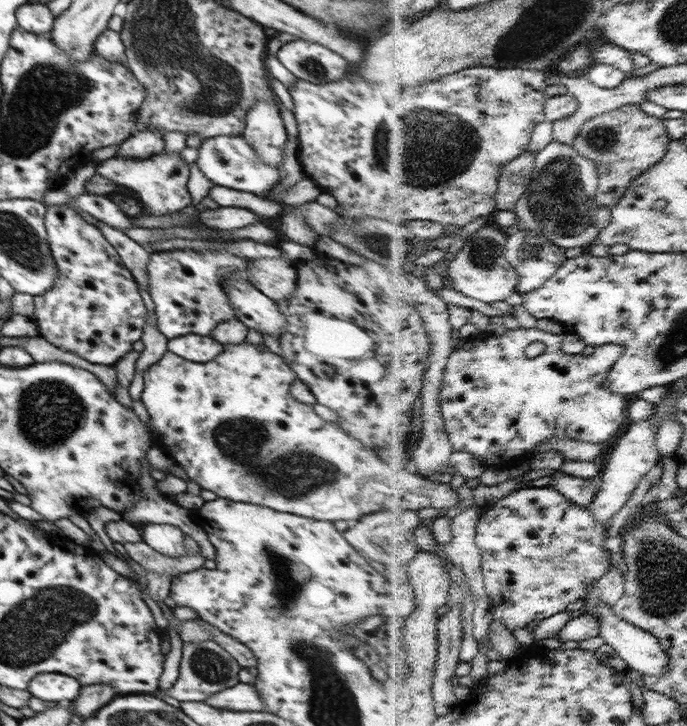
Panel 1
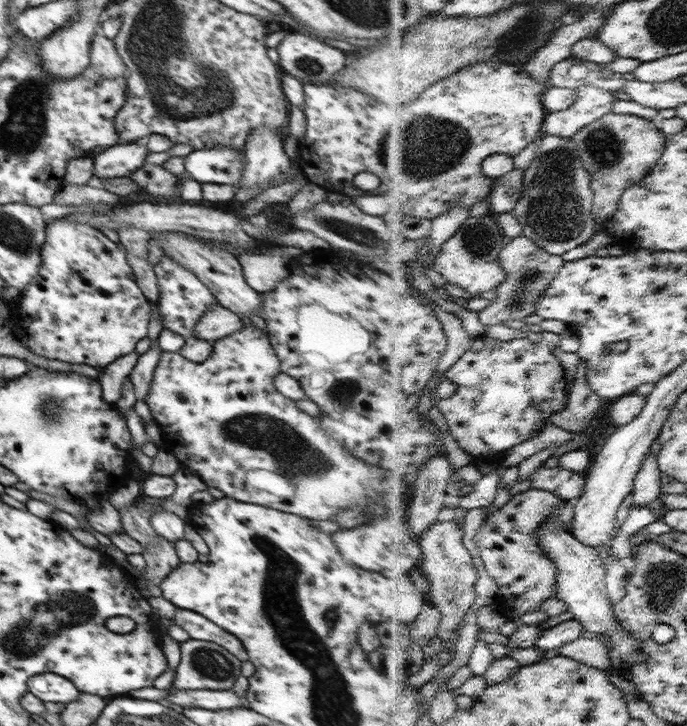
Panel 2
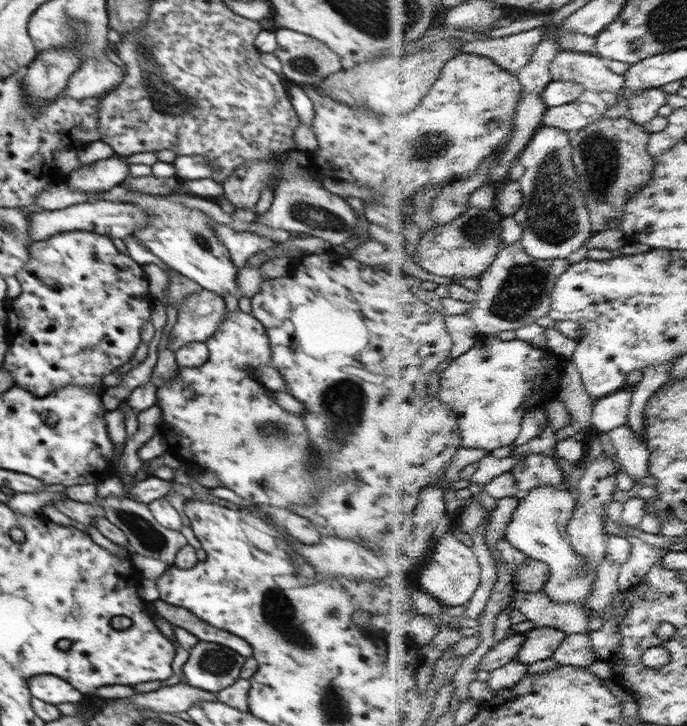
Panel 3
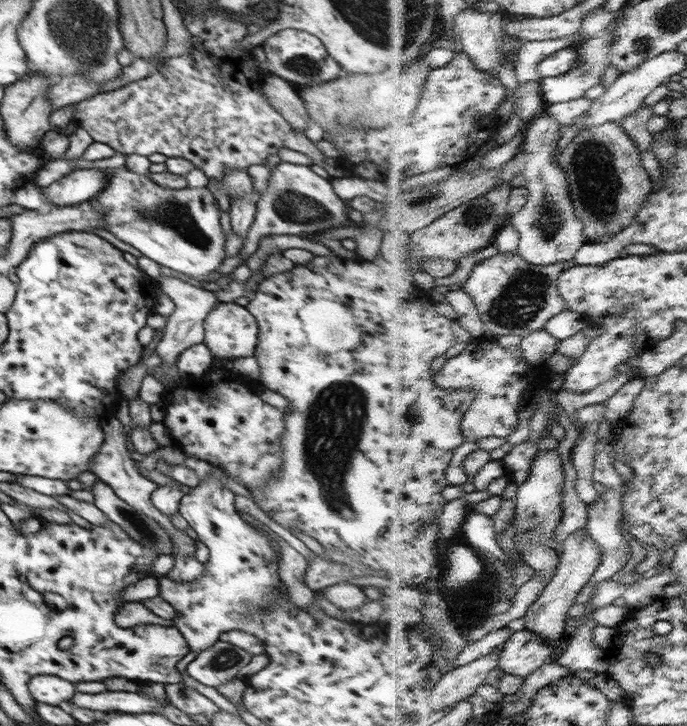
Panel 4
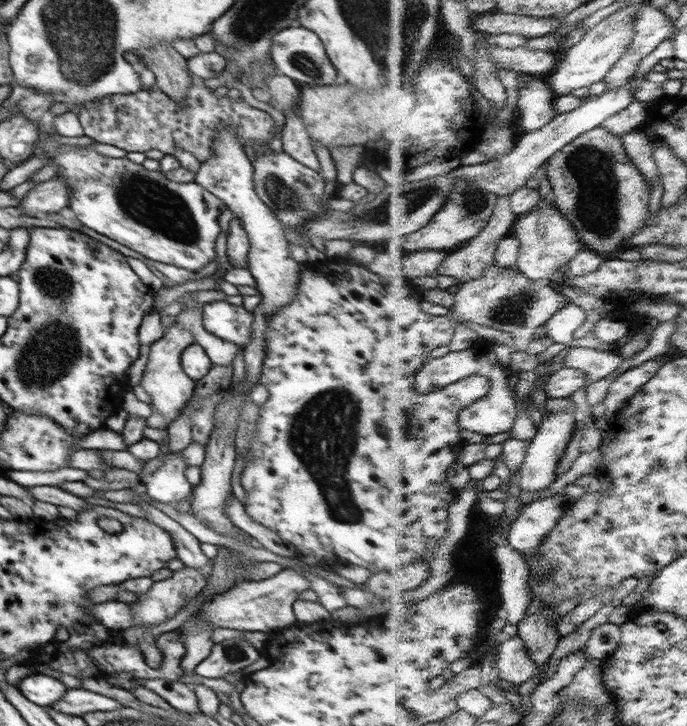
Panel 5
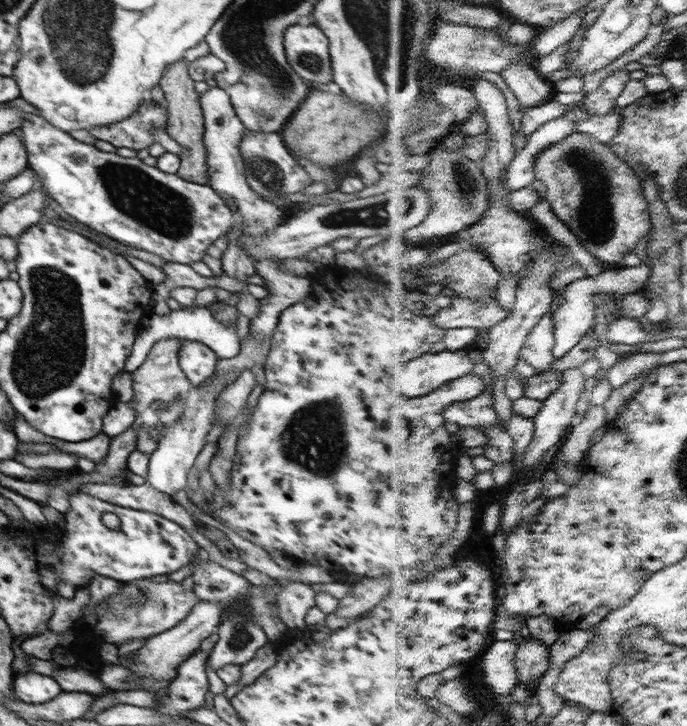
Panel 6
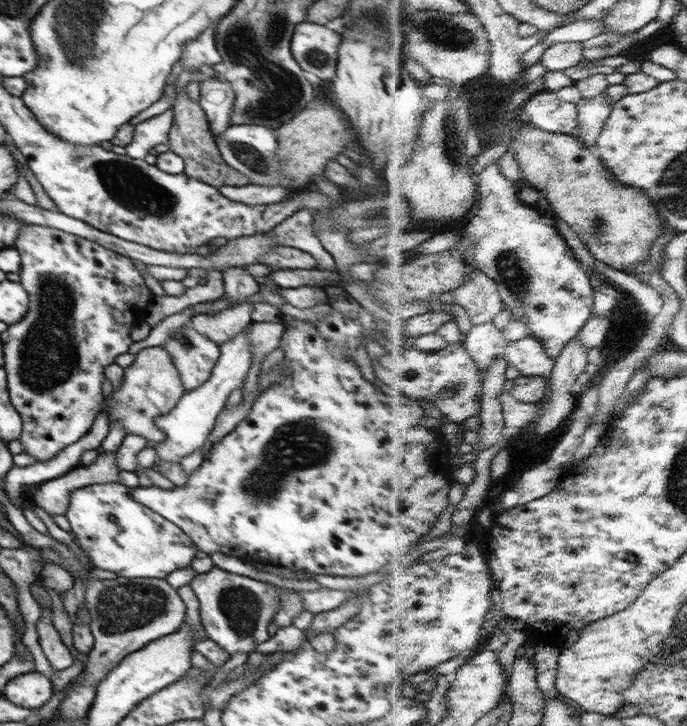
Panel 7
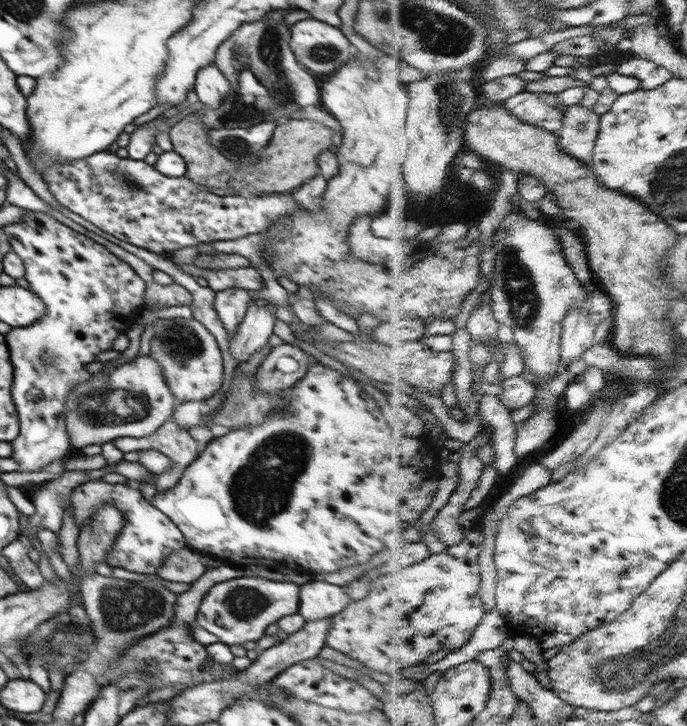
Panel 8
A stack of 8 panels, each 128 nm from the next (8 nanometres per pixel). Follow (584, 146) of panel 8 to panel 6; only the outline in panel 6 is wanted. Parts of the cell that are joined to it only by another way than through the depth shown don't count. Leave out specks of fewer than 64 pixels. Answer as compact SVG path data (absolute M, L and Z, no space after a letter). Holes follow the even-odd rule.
M614 71L595 93L589 93L585 99L585 108L590 114L610 114L618 107L618 98L630 82L630 71Z

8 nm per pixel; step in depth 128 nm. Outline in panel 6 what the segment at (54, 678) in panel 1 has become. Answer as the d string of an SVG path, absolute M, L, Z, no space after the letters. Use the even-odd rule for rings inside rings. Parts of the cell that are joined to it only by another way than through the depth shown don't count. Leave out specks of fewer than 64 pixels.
M32 671L16 674L13 680L14 695L20 701L31 703L33 706L53 700L64 692L54 677Z

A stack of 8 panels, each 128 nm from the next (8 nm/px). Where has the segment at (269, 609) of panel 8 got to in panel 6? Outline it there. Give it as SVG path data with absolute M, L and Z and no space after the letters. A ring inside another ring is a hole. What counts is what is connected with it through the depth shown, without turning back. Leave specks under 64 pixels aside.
M196 556L191 558L189 566L195 567L192 574L194 581L193 591L200 601L213 602L214 604L223 604L228 609L219 622L215 632L218 633L218 642L209 654L211 667L215 670L222 668L226 664L243 665L251 661L259 648L270 642L264 629L249 615L249 612L243 607L243 600L251 590L252 584L242 575L238 575L225 567L222 567L216 561L207 559L204 562L198 562Z

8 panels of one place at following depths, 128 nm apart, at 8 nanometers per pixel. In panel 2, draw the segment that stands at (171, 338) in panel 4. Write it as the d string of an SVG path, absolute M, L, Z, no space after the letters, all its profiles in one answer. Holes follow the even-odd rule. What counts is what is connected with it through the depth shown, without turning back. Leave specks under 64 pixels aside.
M216 303L203 314L203 317L198 319L193 328L192 336L214 342L238 332L243 324L235 312L223 307L220 303Z

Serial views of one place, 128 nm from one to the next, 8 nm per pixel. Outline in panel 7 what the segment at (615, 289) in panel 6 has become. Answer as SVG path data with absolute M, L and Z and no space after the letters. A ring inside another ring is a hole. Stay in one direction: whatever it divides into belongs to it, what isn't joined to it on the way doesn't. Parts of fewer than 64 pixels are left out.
M492 163L478 176L478 192L482 208L462 233L462 240L454 246L453 251L464 258L474 256L478 266L496 283L513 318L527 320L531 336L541 338L545 342L548 355L558 361L564 354L568 343L578 336L578 332L588 324L595 315L594 293L591 275L579 260L570 257L570 247L557 222L547 221L542 210L536 206L528 206L521 199L520 181L512 182L502 174L500 164Z

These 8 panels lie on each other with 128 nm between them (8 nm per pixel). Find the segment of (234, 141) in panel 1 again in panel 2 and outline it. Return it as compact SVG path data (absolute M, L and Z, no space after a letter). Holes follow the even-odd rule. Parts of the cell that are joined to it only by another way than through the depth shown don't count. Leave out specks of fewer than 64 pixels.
M230 146L193 150L185 156L185 174L200 183L237 186L244 163L242 150Z

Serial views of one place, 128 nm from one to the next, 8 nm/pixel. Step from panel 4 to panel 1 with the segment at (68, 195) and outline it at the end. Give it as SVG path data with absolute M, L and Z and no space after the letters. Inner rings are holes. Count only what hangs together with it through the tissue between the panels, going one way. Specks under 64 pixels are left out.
M145 128L135 132L128 139L119 144L116 157L120 158L148 158L150 155L164 151L163 133L159 130Z

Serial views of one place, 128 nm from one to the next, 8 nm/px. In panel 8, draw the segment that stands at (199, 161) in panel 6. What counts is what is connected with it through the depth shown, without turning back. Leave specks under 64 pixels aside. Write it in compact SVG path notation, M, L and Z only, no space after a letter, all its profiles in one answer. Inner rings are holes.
M197 114L185 115L176 125L169 128L168 134L176 151L187 165L188 177L209 188L230 188L236 192L250 194L276 194L304 185L314 175L319 174L317 156L332 145L331 127L311 120L308 115L301 118L287 119L279 122L274 129L269 145L262 156L252 163L245 165L234 162L220 154L208 140L210 128L203 125Z

